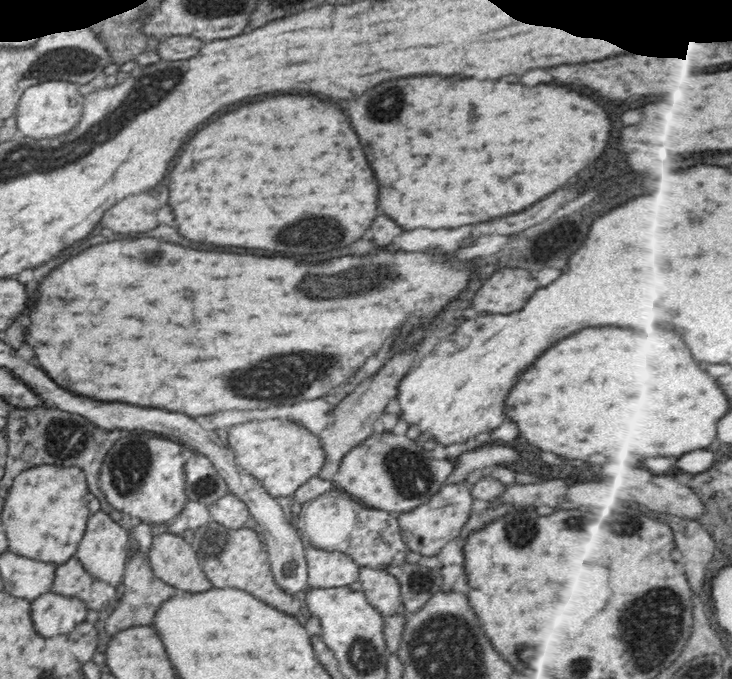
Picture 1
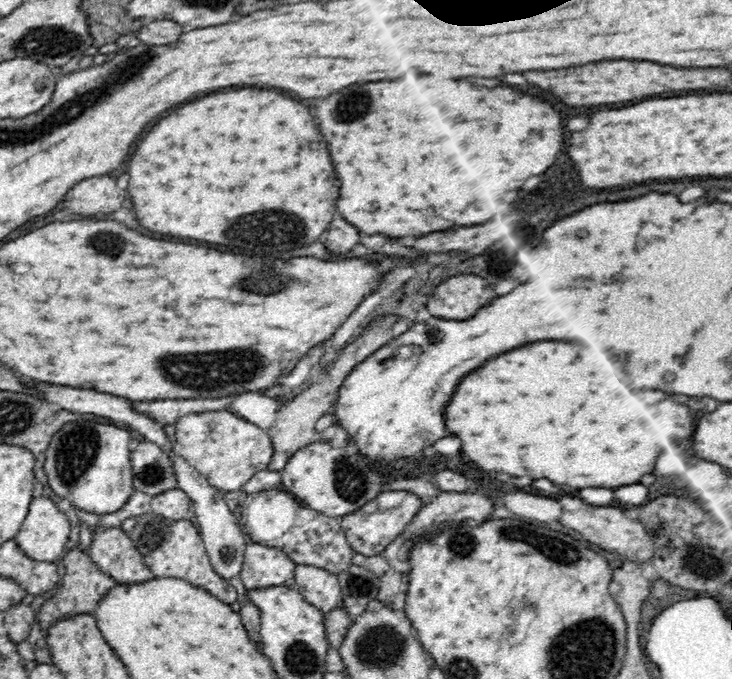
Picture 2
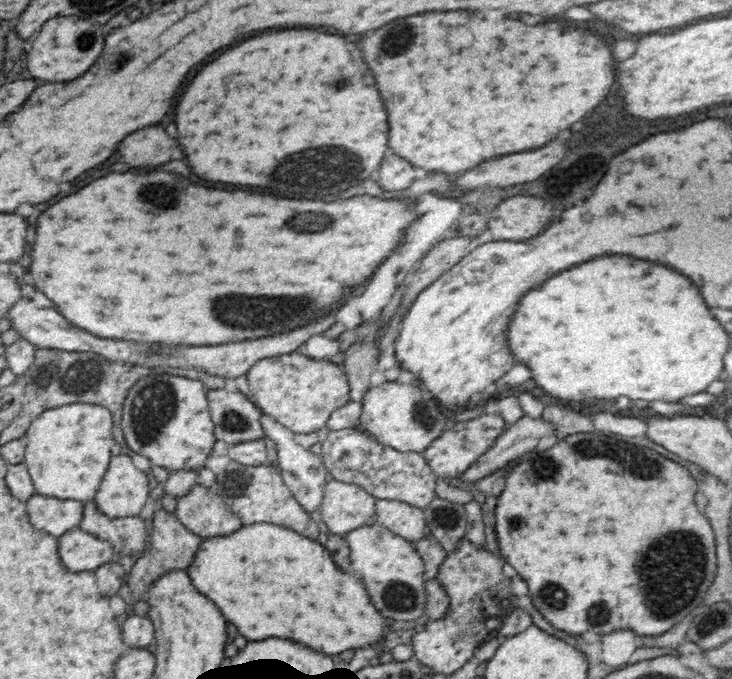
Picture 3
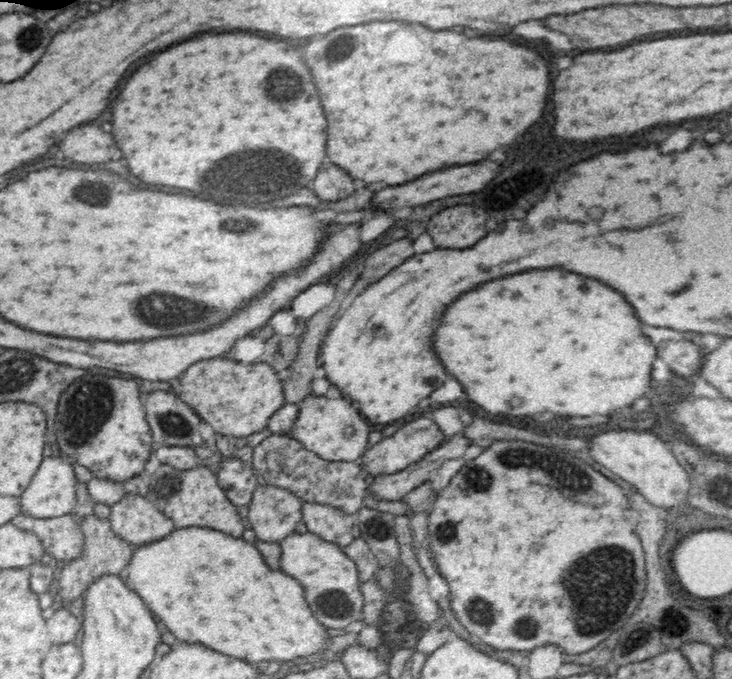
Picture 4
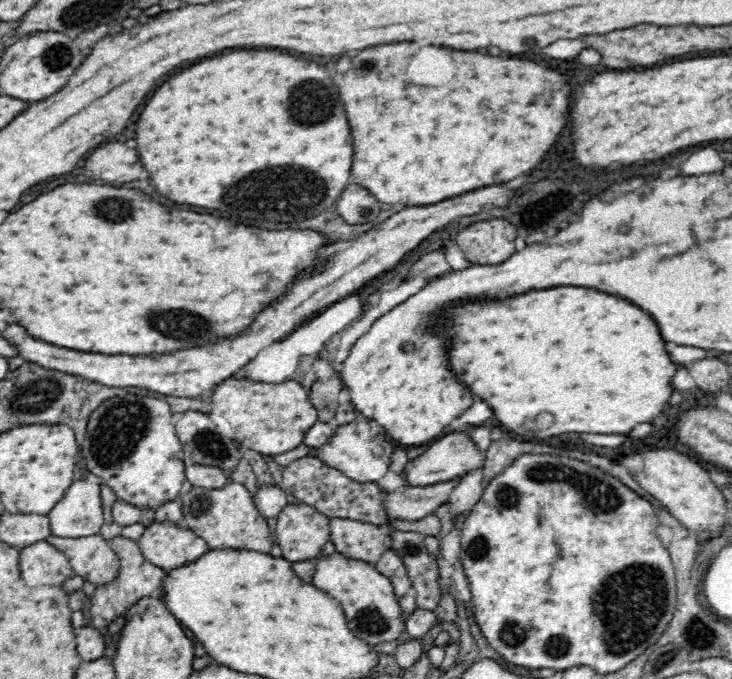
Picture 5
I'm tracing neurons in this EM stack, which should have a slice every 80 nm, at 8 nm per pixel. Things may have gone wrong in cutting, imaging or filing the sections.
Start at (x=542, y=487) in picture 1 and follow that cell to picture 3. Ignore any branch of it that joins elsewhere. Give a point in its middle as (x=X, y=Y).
(x=522, y=437)

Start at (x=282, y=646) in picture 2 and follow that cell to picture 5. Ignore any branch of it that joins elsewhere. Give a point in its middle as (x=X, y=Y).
(x=372, y=614)

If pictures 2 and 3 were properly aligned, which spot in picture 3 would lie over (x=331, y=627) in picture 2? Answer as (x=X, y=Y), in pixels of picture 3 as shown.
(x=416, y=559)

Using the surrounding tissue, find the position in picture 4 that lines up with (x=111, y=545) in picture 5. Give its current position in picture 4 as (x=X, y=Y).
(x=84, y=528)

